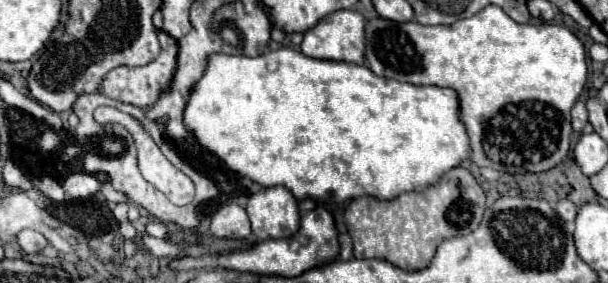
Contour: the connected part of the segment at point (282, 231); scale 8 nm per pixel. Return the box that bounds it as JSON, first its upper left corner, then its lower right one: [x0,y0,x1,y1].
[247,186,299,240]

